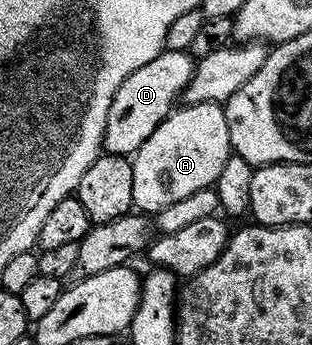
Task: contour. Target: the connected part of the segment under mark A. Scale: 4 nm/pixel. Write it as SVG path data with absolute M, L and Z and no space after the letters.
M199 103L174 108L132 158L134 206L142 214L153 215L171 203L179 203L179 199L187 199L187 195L195 191L210 188L229 156L227 119L220 104Z

